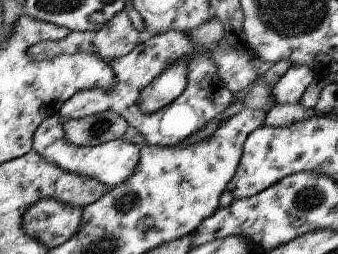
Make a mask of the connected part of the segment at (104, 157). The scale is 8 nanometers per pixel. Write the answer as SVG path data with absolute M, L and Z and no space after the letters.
M60 114L52 115L41 123L35 133L35 140L32 142L32 149L39 155L44 156L49 163L57 164L62 170L90 178L101 180L101 183L108 184L110 188L119 185L131 177L140 161L140 146L119 138L96 146L78 146L72 144L65 137L64 121Z

